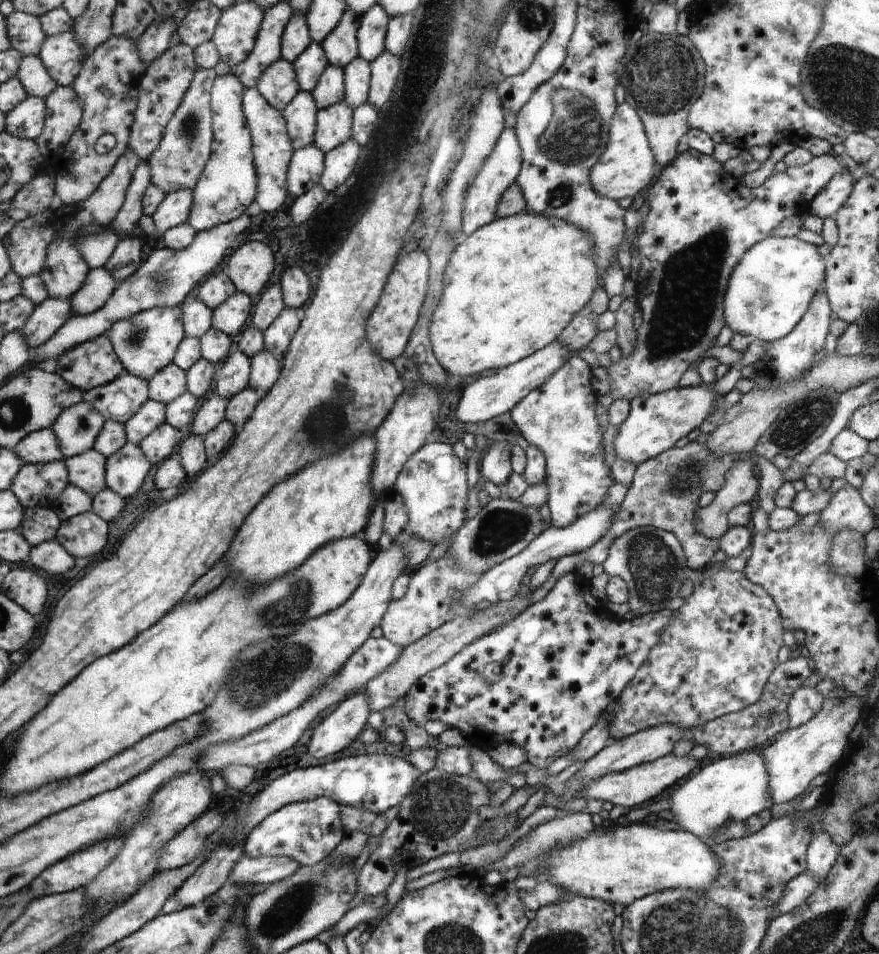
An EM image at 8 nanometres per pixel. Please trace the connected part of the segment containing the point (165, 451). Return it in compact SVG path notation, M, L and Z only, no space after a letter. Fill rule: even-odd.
M166 423L154 429L148 437L139 442L139 445L145 452L146 458L158 465L178 449L178 438L178 430Z

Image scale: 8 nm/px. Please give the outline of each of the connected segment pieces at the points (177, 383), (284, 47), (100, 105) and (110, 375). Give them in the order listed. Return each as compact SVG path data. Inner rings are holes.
M174 364L166 365L149 383L149 398L168 404L186 393L187 372Z
M292 15L281 40L281 58L292 64L313 43L305 15Z
M114 35L85 60L85 68L73 84L83 102L83 121L70 140L67 152L63 154L64 170L56 173L58 196L64 204L80 205L81 202L88 201L114 172L129 146L141 82L146 70L137 42L134 43L125 36ZM104 134L113 134L117 139L117 145L108 152L98 146L98 140Z
M109 334L90 339L60 355L56 372L83 392L109 385L125 372Z

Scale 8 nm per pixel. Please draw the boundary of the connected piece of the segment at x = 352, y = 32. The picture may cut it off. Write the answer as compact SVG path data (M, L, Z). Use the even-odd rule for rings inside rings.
M348 8L334 30L321 42L330 65L343 70L349 62L359 56L358 34L362 17L364 15Z

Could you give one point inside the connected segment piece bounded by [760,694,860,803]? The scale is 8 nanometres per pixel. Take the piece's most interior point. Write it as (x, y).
(794, 760)

